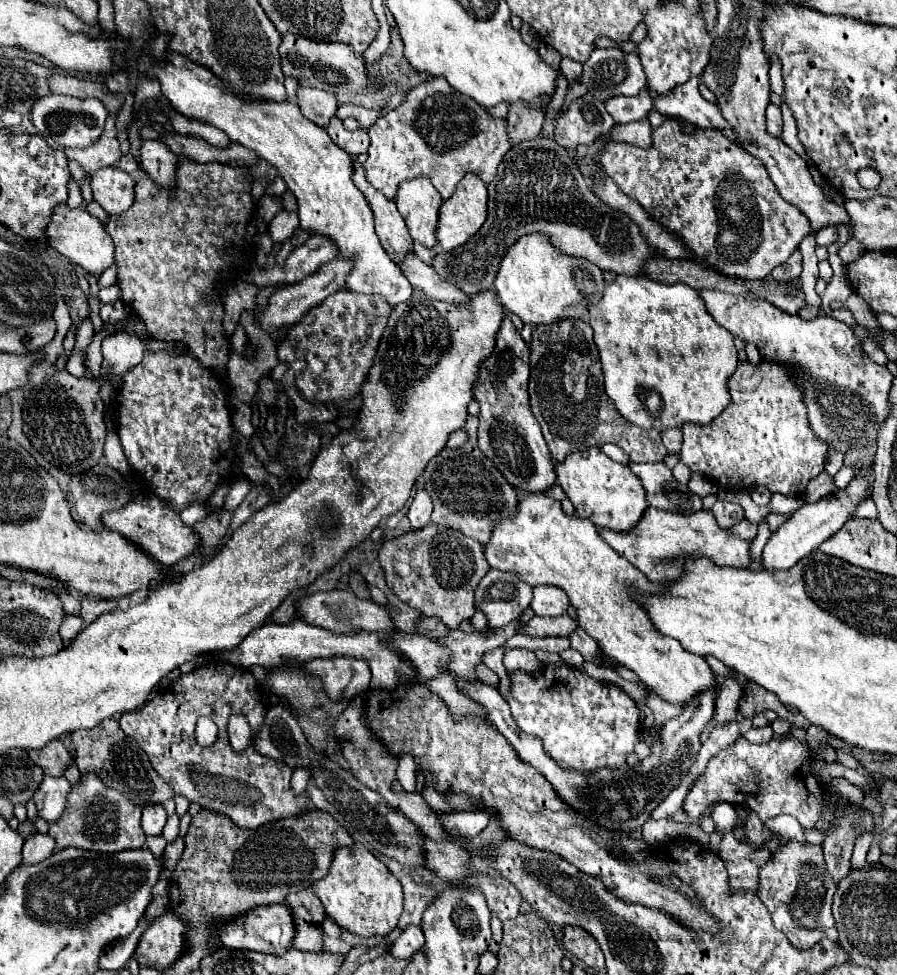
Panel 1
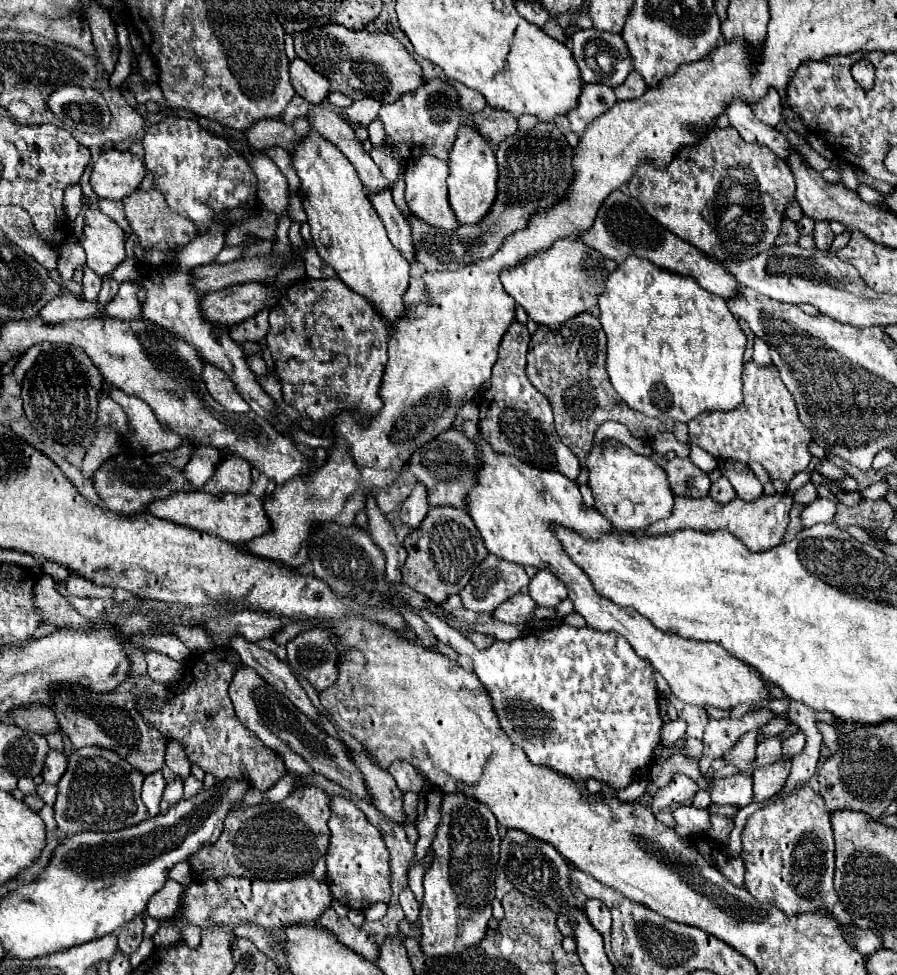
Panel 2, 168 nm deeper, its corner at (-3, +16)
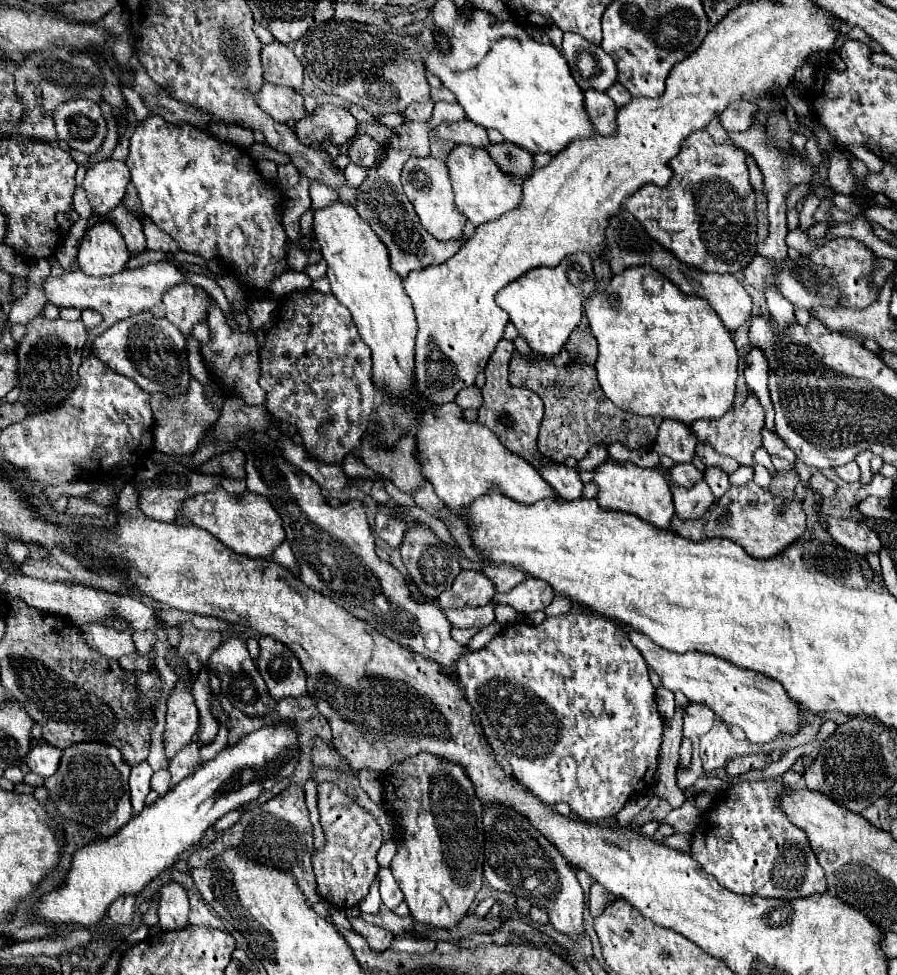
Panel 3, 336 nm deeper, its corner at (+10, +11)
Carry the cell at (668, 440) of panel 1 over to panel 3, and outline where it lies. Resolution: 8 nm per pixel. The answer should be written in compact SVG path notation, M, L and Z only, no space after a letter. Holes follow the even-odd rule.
M663 421L659 427L659 435L655 441L655 451L659 455L671 457L675 463L693 463L697 437L687 425L679 425L679 421Z

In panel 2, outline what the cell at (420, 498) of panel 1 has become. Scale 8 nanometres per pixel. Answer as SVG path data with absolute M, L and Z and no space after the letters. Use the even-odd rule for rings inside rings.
M416 484L416 488L412 490L412 494L402 502L400 508L400 520L404 524L408 524L410 528L418 528L420 522L424 520L426 512L428 512L428 500L426 500L424 488L420 488L420 484Z

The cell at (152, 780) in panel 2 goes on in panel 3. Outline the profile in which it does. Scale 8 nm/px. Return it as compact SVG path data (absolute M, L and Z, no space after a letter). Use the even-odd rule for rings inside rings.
M147 761L131 767L131 777L129 777L129 789L131 789L131 805L133 811L139 813L145 807L145 797L151 791L149 789L149 779L151 779L153 771L149 767Z

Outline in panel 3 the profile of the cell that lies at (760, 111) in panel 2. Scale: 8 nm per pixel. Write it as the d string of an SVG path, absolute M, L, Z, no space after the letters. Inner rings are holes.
M735 101L723 111L721 123L723 123L725 131L747 131L755 123L757 115L759 115L757 103L753 103L753 101Z

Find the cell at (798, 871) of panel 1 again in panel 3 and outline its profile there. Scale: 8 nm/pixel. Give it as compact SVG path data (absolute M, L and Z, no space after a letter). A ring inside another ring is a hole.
M741 781L717 797L701 817L705 821L693 831L691 857L725 889L737 895L787 901L827 891L823 869L807 841L807 833L793 825L779 805L783 793L781 781Z

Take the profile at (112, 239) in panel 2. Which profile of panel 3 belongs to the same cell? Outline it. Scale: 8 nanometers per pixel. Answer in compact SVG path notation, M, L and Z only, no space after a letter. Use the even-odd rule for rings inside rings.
M107 221L89 227L79 245L79 269L91 277L121 273L129 257L121 233Z

